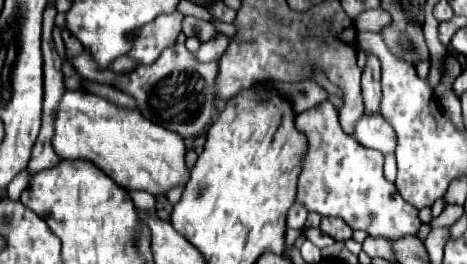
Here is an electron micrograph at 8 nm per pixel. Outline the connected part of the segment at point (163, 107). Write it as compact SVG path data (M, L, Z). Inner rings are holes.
M185 45L167 47L153 65L139 65L135 71L125 75L119 75L110 69L99 70L97 63L85 52L71 61L81 77L97 83L107 83L131 95L141 115L149 117L157 125L165 125L169 131L175 131L181 137L199 135L213 119L217 63L197 63L193 59L193 53L189 53Z

